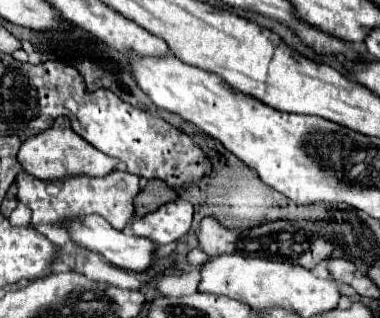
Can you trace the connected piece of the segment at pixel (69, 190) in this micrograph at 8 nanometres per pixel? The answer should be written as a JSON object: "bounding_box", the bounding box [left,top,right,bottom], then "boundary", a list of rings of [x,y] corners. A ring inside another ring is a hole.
{"bounding_box":[16,170,140,228],"boundary":[[[112,170],[102,178],[92,176],[68,176],[64,180],[36,180],[26,172],[16,176],[18,202],[32,210],[32,224],[58,224],[60,220],[76,218],[82,214],[102,214],[114,228],[124,228],[134,216],[134,196],[140,192],[138,176],[124,170]]]}

